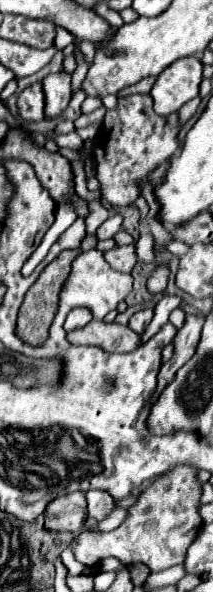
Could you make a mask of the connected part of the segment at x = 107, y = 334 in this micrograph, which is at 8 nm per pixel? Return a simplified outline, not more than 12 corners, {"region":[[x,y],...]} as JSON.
{"region":[[97,319],[69,331],[71,345],[97,345],[111,353],[141,347],[129,327]]}

